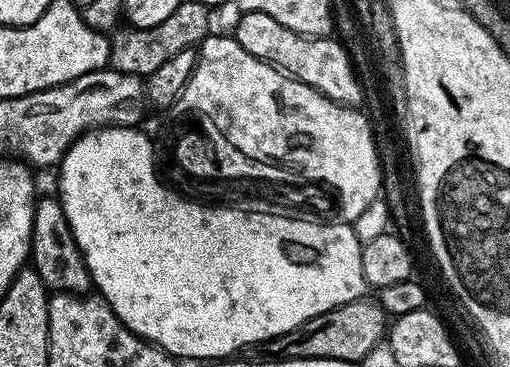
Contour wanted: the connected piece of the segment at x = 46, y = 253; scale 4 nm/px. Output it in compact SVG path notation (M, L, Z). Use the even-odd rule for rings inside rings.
M59 198L36 200L36 213L32 222L31 266L36 268L38 277L48 286L49 292L66 295L87 295L93 290L92 274L88 272L86 261L74 241L70 221L66 221L66 209Z

